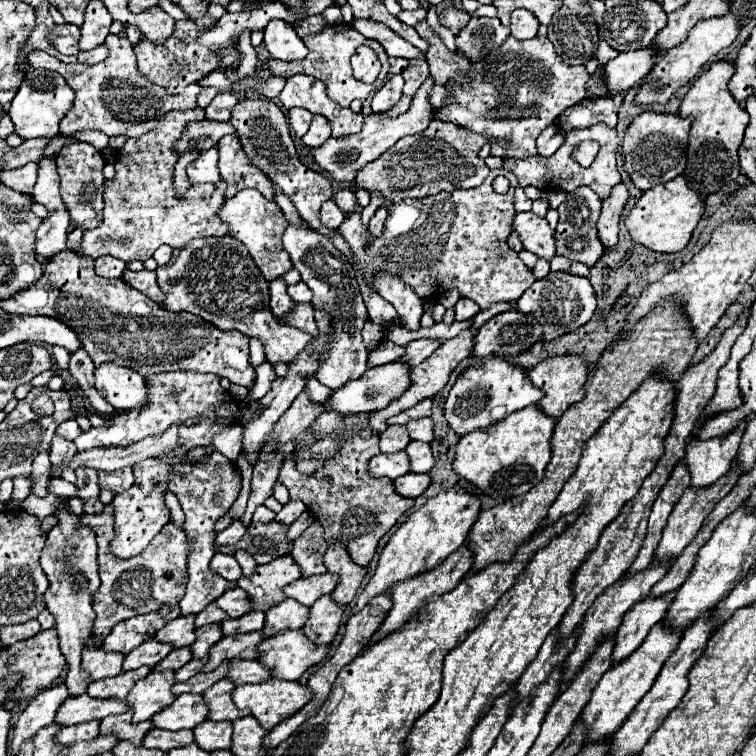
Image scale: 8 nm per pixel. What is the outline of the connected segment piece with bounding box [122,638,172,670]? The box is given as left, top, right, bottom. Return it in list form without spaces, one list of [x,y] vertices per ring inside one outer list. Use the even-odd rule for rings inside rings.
[[[154,638],[146,640],[144,644],[140,644],[138,648],[134,648],[132,652],[126,654],[122,670],[136,670],[140,666],[156,666],[168,652],[172,650],[170,644],[158,644]]]

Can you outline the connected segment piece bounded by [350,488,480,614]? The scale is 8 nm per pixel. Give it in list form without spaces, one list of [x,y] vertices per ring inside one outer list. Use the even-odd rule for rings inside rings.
[[[450,488],[448,492],[442,492],[440,496],[430,498],[424,506],[412,512],[410,518],[392,534],[392,538],[382,548],[376,572],[370,578],[370,582],[364,586],[364,590],[360,592],[356,606],[350,610],[350,614],[360,612],[374,596],[392,590],[394,584],[414,578],[418,574],[424,574],[436,568],[438,564],[442,564],[456,548],[464,544],[472,524],[478,518],[478,512],[480,512],[478,498],[458,488]]]

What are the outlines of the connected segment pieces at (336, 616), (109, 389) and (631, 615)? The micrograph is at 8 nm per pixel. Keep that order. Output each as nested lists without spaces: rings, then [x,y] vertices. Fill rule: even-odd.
[[[326,594],[310,606],[310,616],[302,626],[302,632],[314,640],[314,644],[330,644],[338,632],[342,612],[344,606],[334,604],[334,600]]]
[[[102,364],[94,372],[96,390],[116,410],[138,410],[148,398],[146,380],[132,368]]]
[[[674,594],[660,596],[658,600],[650,600],[650,596],[646,596],[624,614],[624,620],[614,636],[612,664],[626,660],[644,642],[644,636],[652,630],[652,626],[662,620],[662,614],[666,612],[672,598]]]

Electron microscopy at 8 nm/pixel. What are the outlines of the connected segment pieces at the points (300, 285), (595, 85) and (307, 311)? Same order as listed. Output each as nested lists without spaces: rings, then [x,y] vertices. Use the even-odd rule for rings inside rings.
[[[302,280],[292,284],[292,286],[288,286],[288,294],[292,296],[294,302],[310,302],[312,300],[312,292],[310,292],[310,288]]]
[[[598,68],[592,76],[590,76],[590,80],[588,80],[588,84],[586,84],[586,90],[588,90],[588,94],[586,94],[586,98],[596,98],[596,96],[602,96],[606,90],[604,90],[604,84],[602,84],[602,80],[600,80],[600,72],[602,68]]]
[[[296,304],[288,314],[280,316],[278,322],[280,322],[280,324],[286,324],[286,326],[300,328],[300,330],[312,334],[312,336],[318,336],[318,328],[316,328],[312,304]]]

